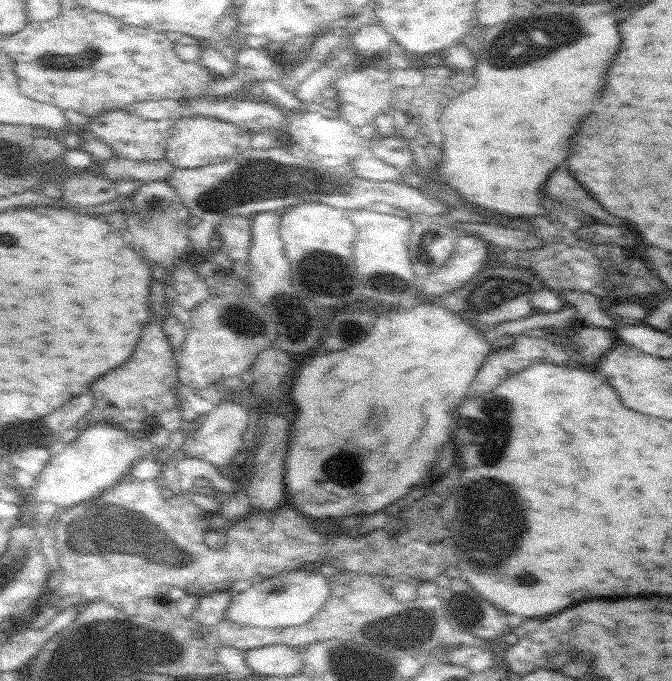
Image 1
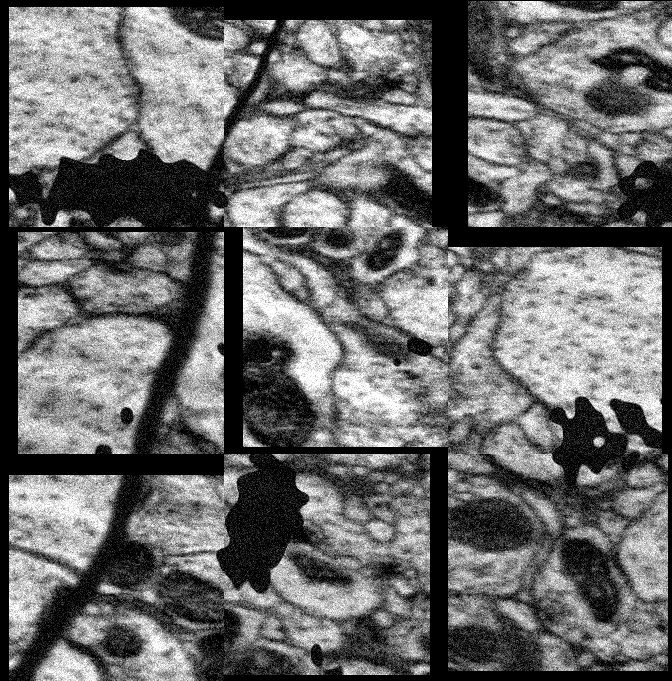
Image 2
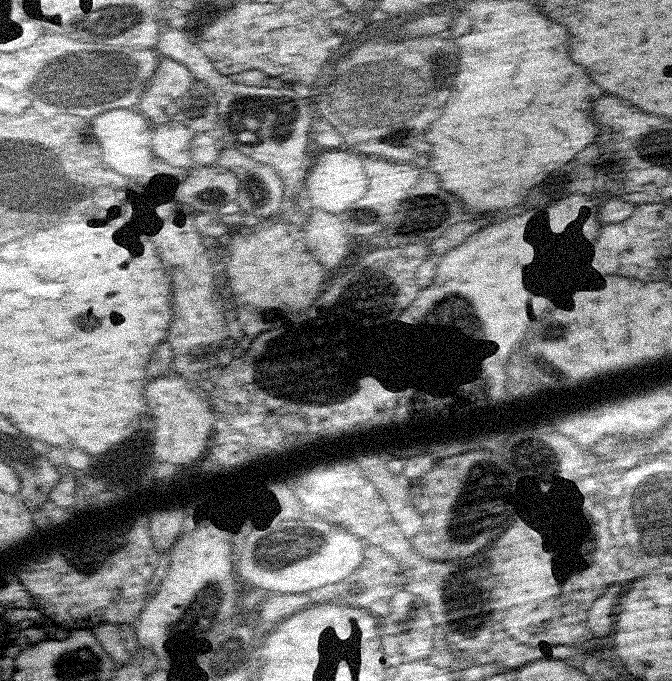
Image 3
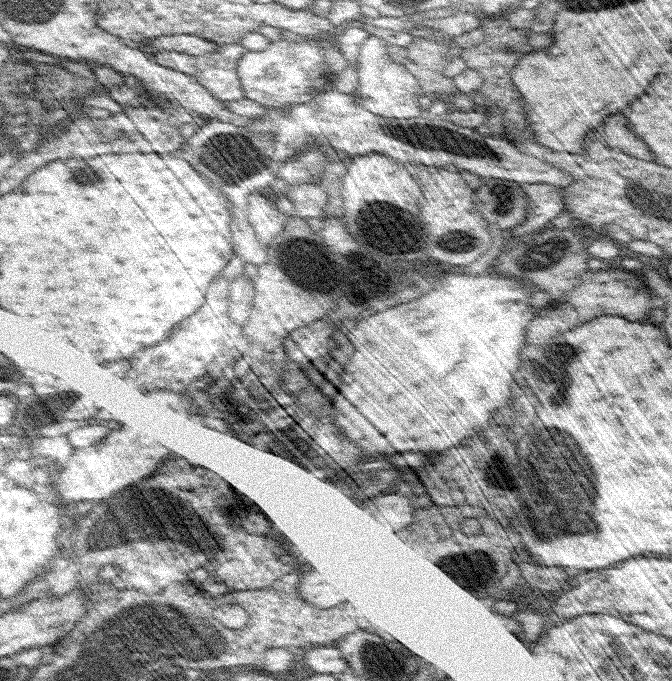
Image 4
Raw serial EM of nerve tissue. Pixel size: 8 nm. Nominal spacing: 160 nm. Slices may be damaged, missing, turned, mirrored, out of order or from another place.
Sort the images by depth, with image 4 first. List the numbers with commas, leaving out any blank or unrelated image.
4, 1, 2, 3

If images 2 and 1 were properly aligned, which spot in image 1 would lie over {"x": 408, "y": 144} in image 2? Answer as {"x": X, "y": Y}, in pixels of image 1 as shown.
{"x": 241, "y": 136}

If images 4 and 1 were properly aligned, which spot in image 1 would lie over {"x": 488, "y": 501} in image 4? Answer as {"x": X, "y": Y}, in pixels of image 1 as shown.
{"x": 415, "y": 568}

